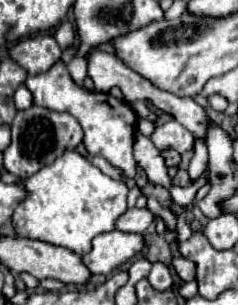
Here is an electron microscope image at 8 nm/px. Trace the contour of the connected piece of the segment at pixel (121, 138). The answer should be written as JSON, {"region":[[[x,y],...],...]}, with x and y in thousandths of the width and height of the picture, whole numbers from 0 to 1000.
{"region":[[[244,197],[202,236],[118,249],[109,269],[118,295],[143,315],[151,348],[185,348],[210,361],[277,361],[294,367],[336,413],[353,420],[353,479],[378,498],[378,511],[437,511],[479,551],[513,557],[513,590],[529,597],[538,584],[563,584],[571,570],[571,531],[555,518],[555,459],[563,459],[563,420],[571,420],[571,367],[487,328],[471,308],[429,308],[429,302],[370,302],[353,289],[328,289],[261,197]]]}

